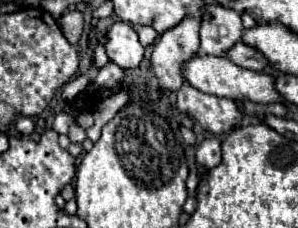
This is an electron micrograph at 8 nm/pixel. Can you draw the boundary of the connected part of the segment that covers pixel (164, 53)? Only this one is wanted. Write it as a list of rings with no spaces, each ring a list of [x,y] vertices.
[[[184,18],[178,26],[166,30],[160,42],[154,46],[150,68],[164,90],[176,92],[184,84],[182,66],[196,56],[200,48],[198,30],[200,24],[196,20]]]

